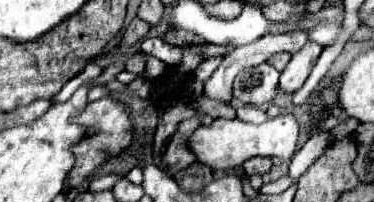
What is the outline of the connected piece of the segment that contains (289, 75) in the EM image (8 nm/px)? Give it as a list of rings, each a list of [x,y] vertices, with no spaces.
[[[306,43],[300,51],[296,51],[280,75],[280,89],[286,93],[298,91],[308,79],[320,53],[322,53],[322,47],[318,43]]]

